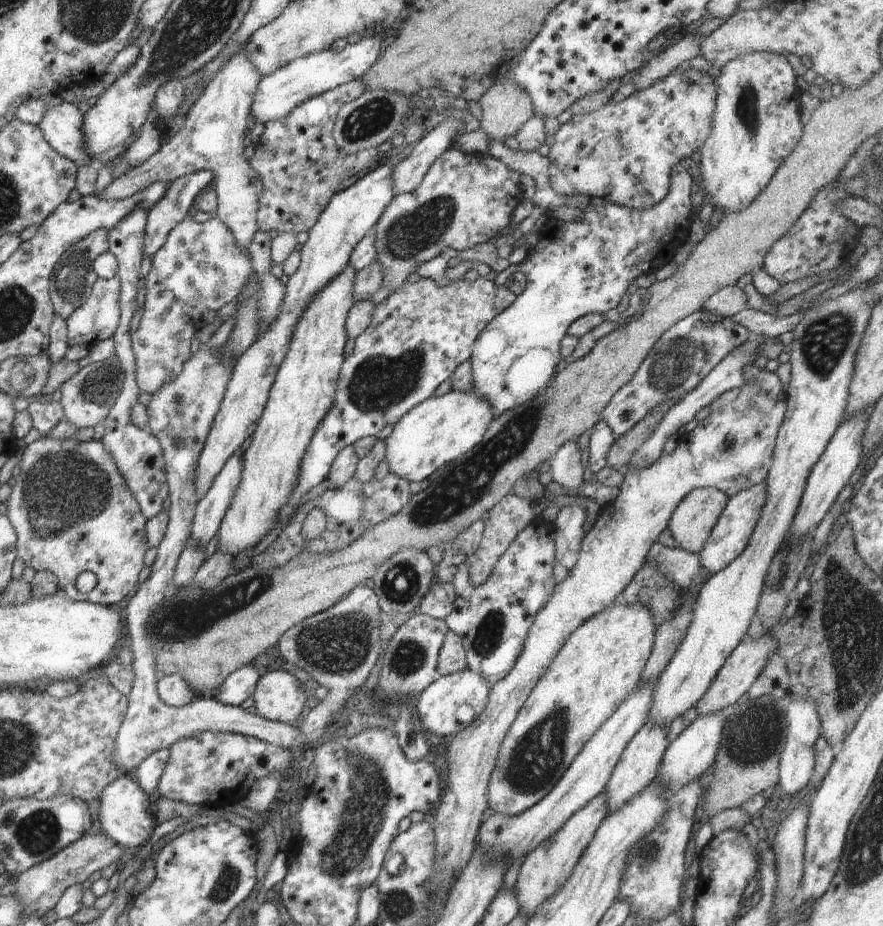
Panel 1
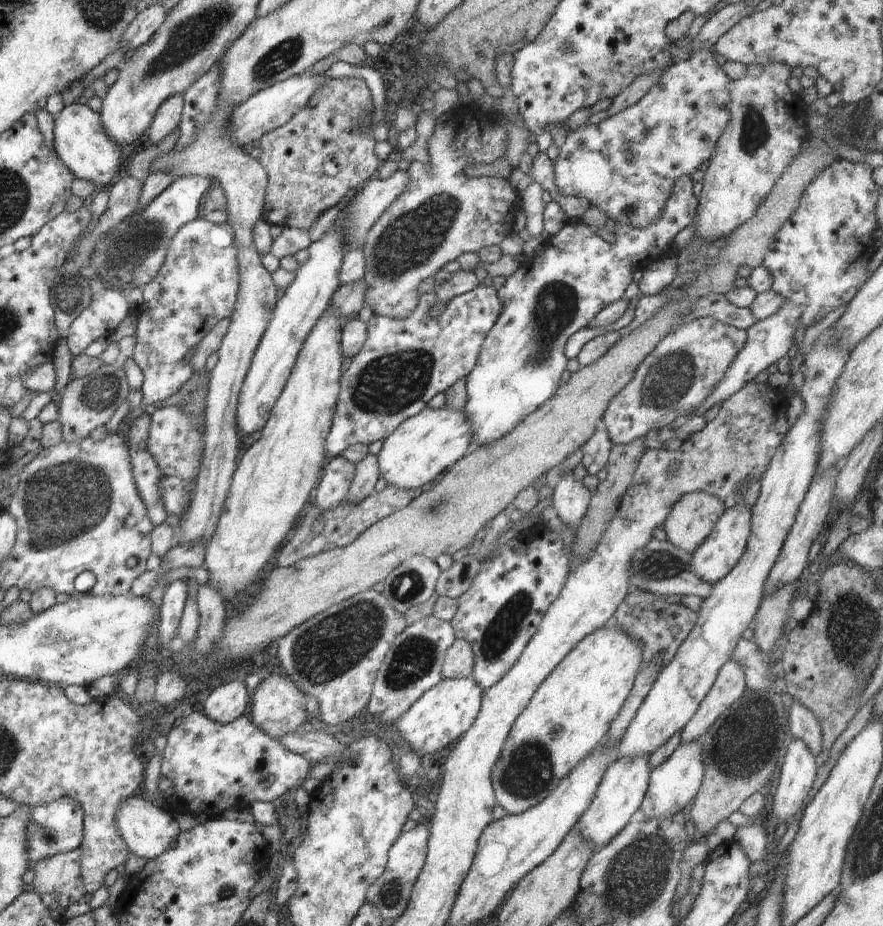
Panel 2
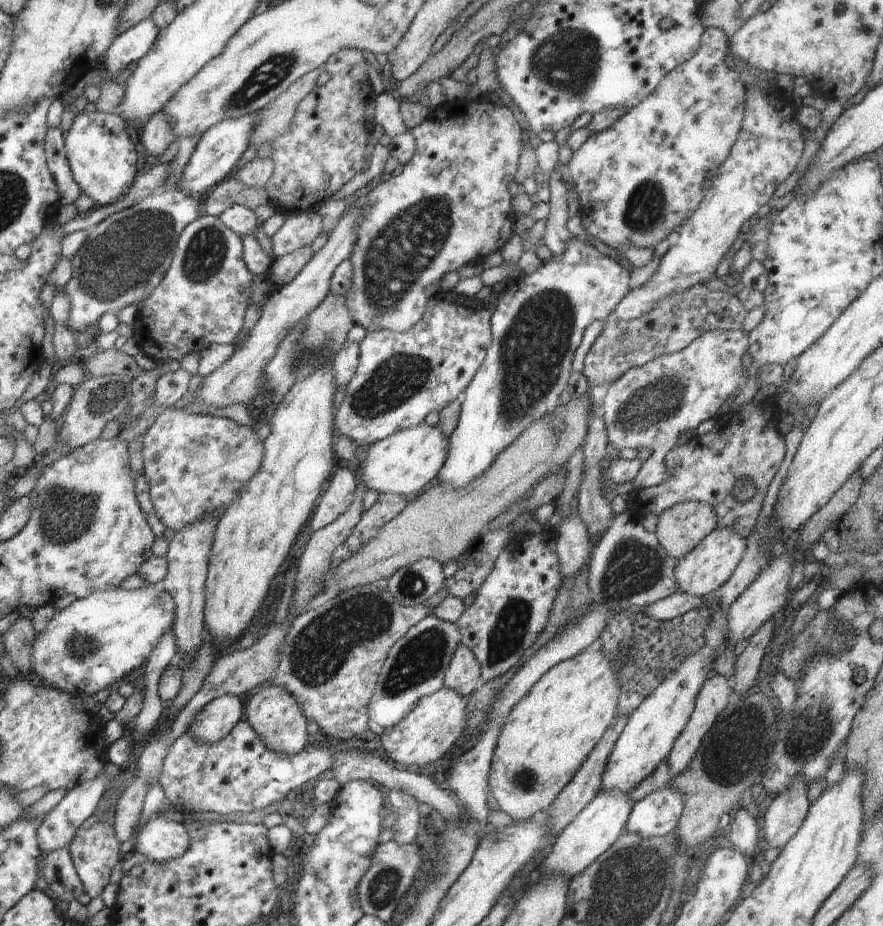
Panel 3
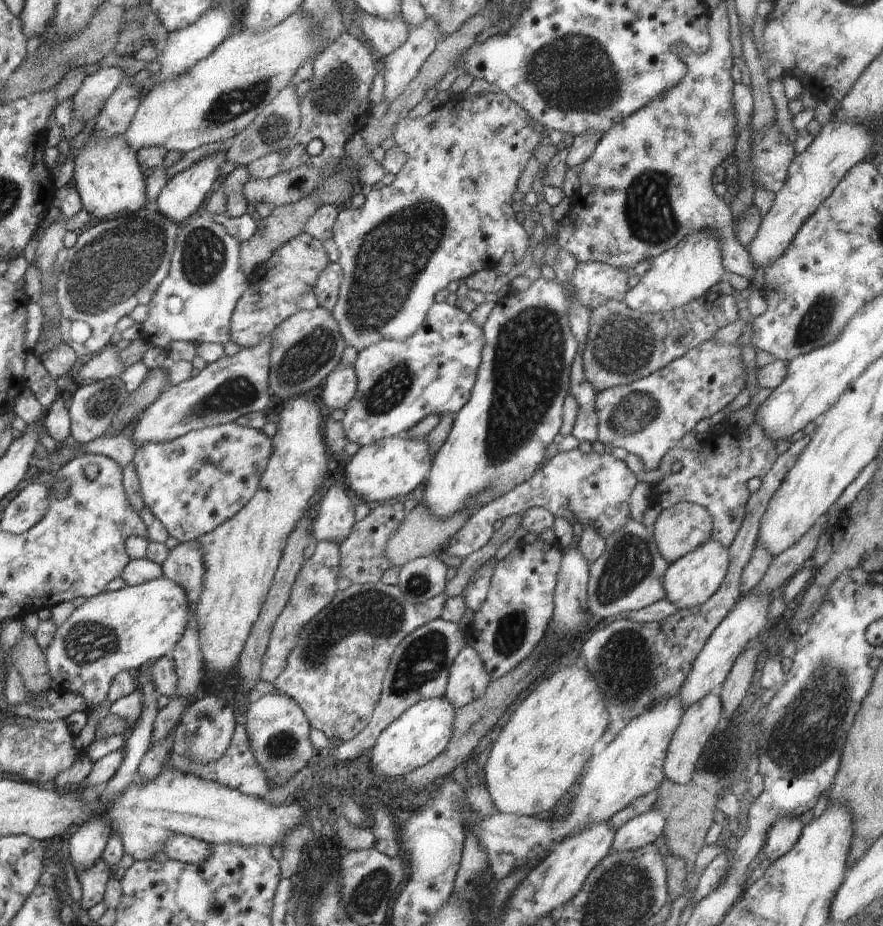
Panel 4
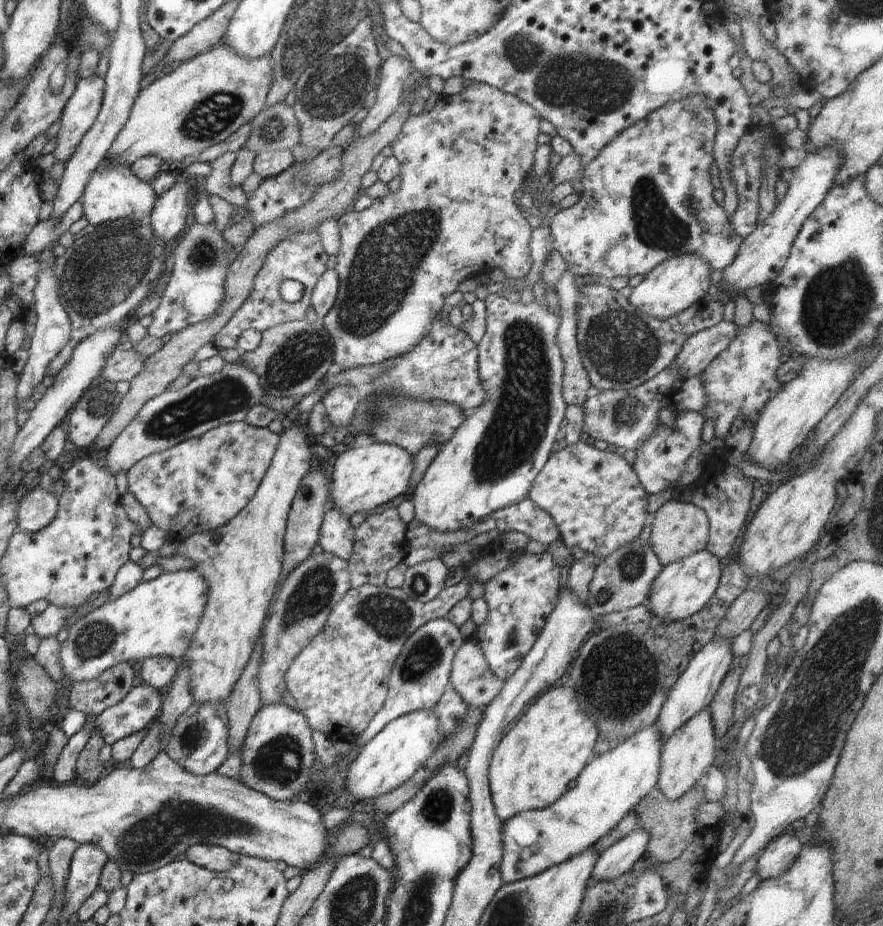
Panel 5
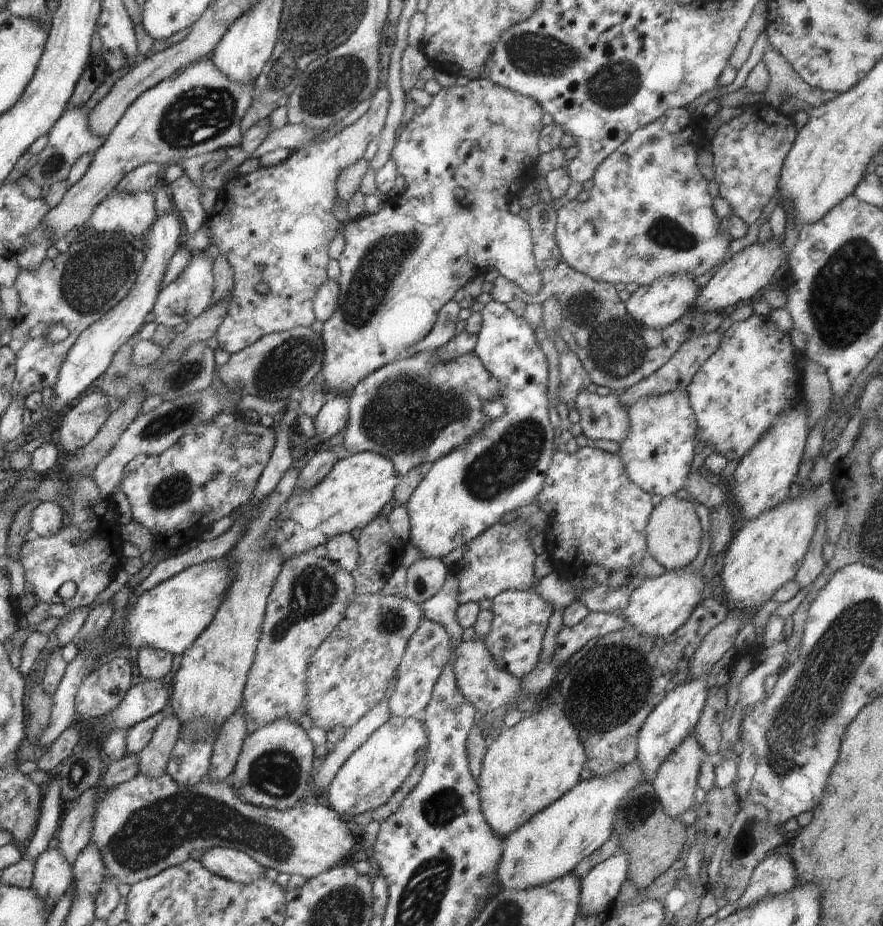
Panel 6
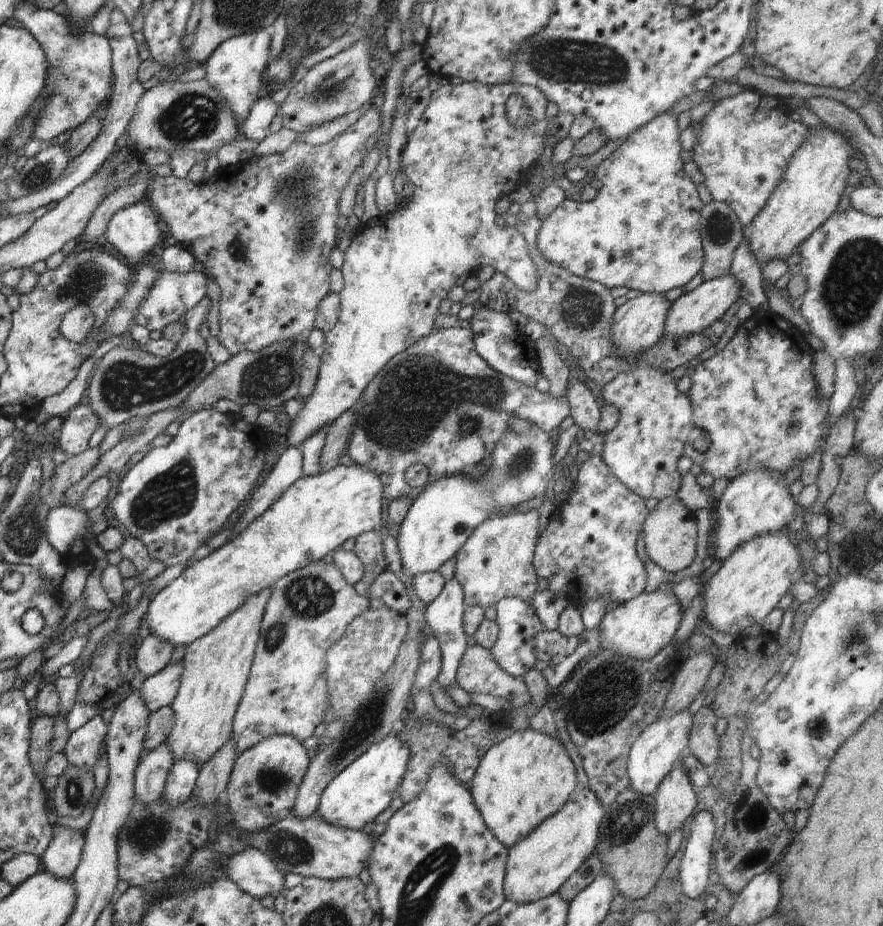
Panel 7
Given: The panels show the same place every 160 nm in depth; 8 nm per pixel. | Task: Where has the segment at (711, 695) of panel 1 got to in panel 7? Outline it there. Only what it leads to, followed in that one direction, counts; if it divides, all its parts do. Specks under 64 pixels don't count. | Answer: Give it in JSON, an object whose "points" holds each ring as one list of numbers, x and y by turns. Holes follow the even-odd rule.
{"points":[[681,760,660,782,654,794,654,822,659,833,670,837,696,812,696,789,681,766]]}

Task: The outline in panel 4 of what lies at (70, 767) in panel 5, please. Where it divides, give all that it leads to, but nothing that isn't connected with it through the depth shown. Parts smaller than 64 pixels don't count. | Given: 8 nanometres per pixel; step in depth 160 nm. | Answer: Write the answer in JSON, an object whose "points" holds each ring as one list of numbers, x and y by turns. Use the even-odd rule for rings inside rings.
{"points":[[164,576,117,591,104,591,89,598,73,611,63,625,57,627,55,637,44,651,54,688,79,694,88,702,90,712,93,712,107,699,112,679,121,670,144,671,153,661,169,656,185,633,190,615,186,591]]}

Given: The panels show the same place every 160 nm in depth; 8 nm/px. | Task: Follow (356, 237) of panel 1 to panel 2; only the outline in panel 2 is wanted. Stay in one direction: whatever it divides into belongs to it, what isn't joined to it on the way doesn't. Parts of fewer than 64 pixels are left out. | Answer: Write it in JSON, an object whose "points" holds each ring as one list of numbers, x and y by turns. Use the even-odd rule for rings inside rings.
{"points":[[345,208,339,213,337,222,323,239,314,241,309,247,309,260,298,270,296,278,277,301,274,318,268,323,260,344,255,350,250,368,242,383,237,404,237,427,247,435,262,430,268,422,271,410,286,386,288,377,296,364,298,354,310,331,329,306,332,293,340,286,339,270,346,254,343,229,339,222]]}

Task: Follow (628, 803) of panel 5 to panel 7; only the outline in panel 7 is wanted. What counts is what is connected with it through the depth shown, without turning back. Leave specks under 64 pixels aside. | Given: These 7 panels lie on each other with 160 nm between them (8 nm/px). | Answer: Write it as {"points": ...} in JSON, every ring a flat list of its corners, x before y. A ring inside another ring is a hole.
{"points":[[579,787,568,802,526,838,519,840,506,852,503,893,506,901,528,904,549,897,594,854,600,821,606,814,606,807,588,788]]}

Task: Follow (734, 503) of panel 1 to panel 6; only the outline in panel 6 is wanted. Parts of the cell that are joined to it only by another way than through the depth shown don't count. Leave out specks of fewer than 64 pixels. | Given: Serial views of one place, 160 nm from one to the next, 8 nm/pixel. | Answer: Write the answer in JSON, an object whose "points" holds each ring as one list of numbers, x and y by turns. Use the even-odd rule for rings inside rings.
{"points":[[685,569,670,571,653,579,642,581,630,595,627,606,619,613,639,635,653,639,654,637,668,638,680,628,698,606,700,593,704,588,702,573,691,574]]}

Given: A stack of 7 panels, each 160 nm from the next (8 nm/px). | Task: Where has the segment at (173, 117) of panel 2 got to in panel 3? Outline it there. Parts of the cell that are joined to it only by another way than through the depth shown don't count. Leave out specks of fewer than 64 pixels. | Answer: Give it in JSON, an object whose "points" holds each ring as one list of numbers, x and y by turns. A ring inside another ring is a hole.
{"points":[[162,111,153,114,142,126,138,135,144,150,148,154,158,157,164,154,166,148,178,139]]}

